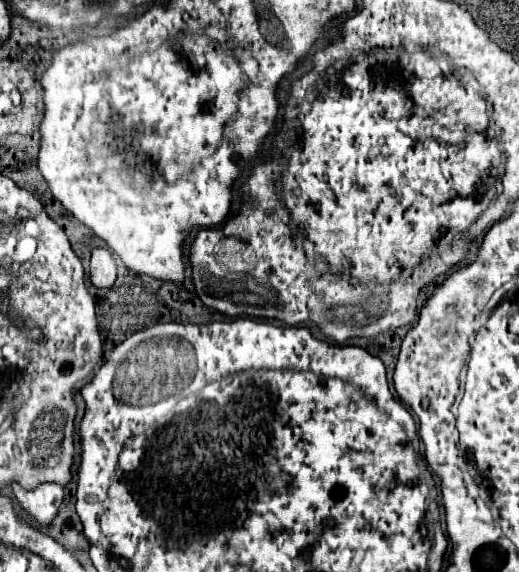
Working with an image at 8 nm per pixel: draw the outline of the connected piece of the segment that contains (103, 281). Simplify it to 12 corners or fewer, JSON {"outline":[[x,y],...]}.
{"outline":[[107,248],[91,250],[91,282],[111,288],[117,266]]}

